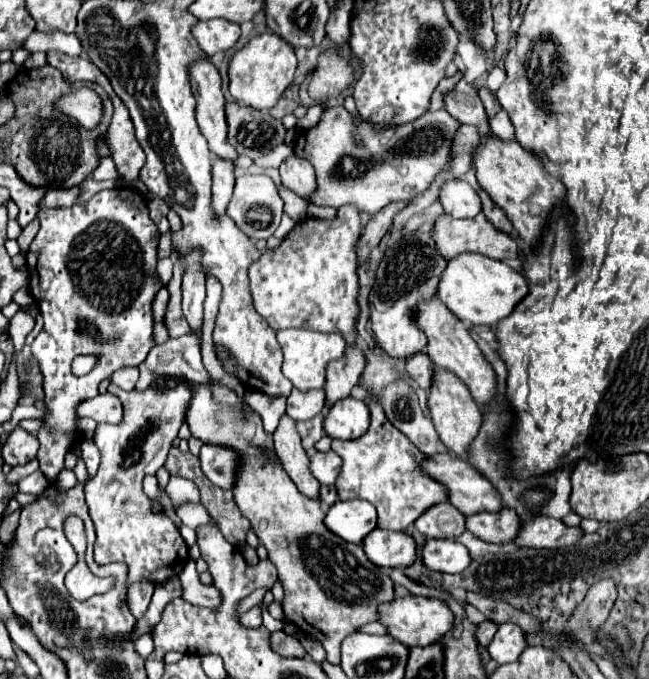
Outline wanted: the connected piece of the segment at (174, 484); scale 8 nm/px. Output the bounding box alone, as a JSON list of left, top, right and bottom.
[165,477,199,507]

